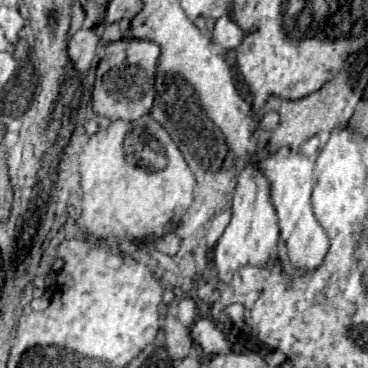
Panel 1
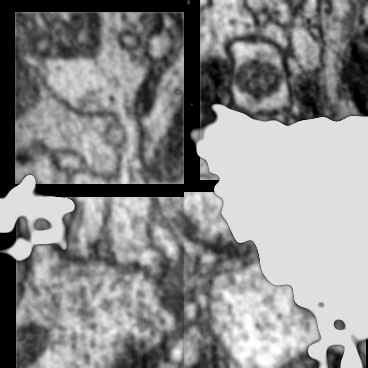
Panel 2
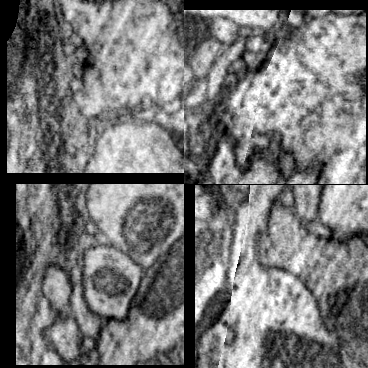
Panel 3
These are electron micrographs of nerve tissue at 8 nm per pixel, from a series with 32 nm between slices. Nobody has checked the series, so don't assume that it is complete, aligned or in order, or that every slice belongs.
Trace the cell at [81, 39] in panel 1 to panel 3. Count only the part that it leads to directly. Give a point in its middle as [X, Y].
[55, 285]

